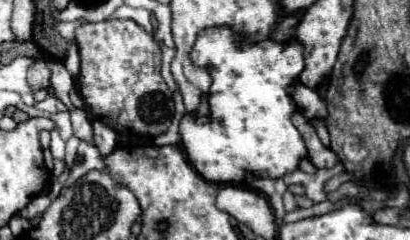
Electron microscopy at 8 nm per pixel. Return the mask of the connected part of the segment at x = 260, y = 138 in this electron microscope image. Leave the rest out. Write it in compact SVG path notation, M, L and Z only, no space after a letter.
M214 25L198 33L190 57L196 67L206 67L212 77L212 85L204 95L210 107L210 119L200 123L196 113L184 113L180 121L180 143L192 167L210 183L232 185L242 185L246 173L260 179L280 179L296 171L300 167L300 159L308 155L308 149L300 131L292 123L292 115L298 107L290 95L290 89L300 85L300 73L304 71L304 45L298 41L274 39L252 43L228 25Z

